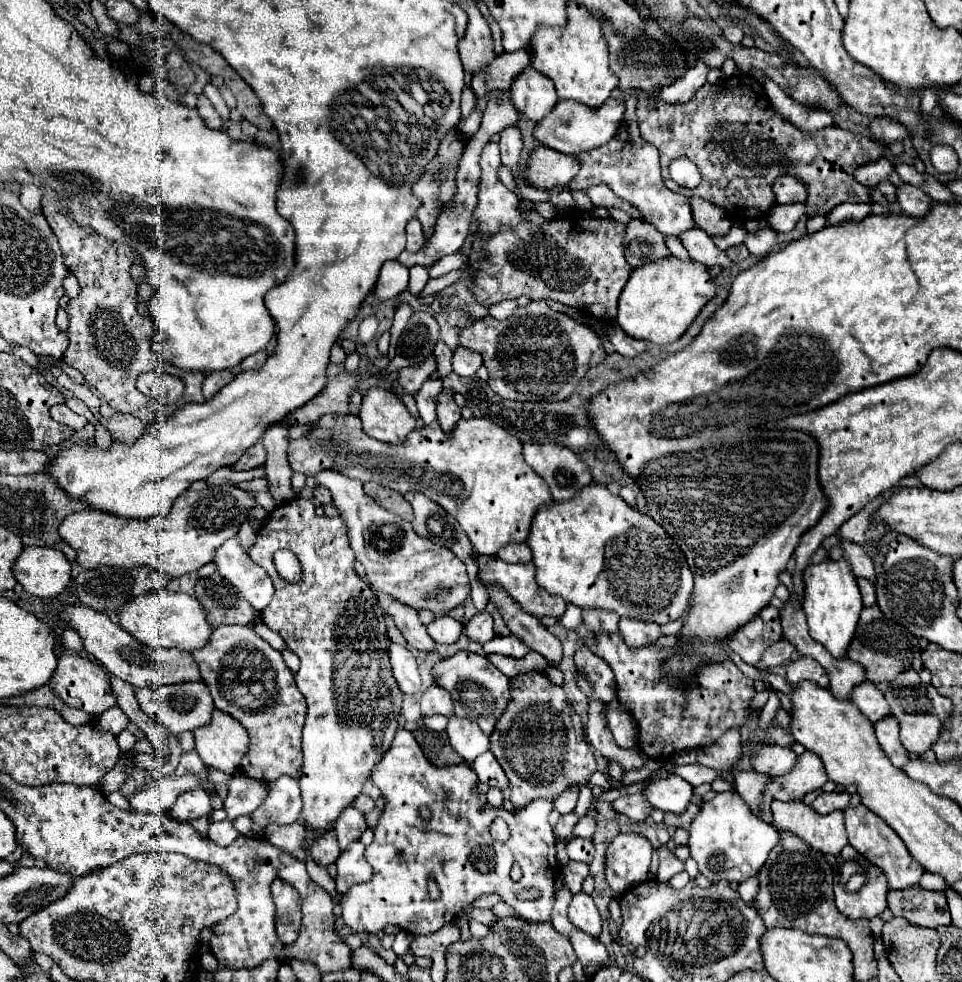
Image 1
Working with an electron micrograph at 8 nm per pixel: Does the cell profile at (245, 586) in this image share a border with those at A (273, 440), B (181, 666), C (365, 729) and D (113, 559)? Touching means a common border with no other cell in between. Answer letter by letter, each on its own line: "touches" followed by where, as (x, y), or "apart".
A: apart
B: apart
C: touches (268, 576)
D: touches (221, 546)

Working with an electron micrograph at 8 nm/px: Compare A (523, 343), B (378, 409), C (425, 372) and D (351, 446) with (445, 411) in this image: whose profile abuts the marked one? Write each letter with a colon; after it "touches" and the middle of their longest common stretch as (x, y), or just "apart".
A: apart
B: apart
C: apart
D: touches (445, 430)

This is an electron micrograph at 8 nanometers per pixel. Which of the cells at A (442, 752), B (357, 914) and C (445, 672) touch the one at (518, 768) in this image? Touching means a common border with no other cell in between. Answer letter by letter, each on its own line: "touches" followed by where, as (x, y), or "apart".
A: apart
B: touches (537, 798)
C: touches (505, 708)

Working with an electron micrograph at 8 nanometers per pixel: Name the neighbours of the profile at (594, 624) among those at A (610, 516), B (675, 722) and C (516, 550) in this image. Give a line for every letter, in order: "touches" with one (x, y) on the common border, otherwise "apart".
A: touches (603, 608)
B: touches (602, 631)
C: apart

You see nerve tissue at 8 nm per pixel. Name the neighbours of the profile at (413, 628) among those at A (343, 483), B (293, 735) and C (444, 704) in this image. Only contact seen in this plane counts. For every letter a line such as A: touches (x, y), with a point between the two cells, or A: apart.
A: touches (403, 603)
B: apart
C: apart

